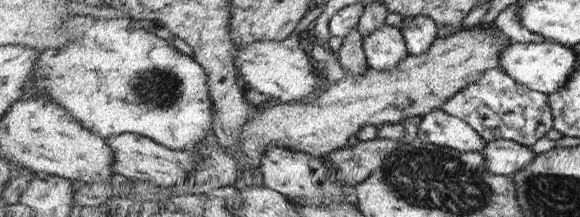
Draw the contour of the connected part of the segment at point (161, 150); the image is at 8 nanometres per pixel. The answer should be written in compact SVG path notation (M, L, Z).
M125 133L119 136L108 138L111 149L115 151L116 173L123 174L128 179L134 181L148 181L149 183L157 183L165 187L175 186L185 181L194 173L196 166L200 166L197 161L199 158L191 151L180 151L169 149L167 146L161 145L160 142L154 141L152 137L146 137L137 133Z

